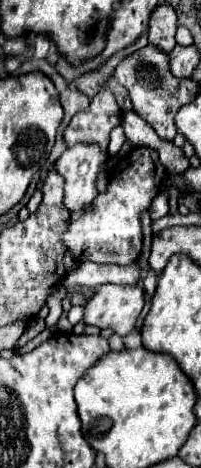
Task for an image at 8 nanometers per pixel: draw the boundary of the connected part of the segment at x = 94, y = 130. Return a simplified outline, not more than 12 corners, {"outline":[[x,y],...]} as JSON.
{"outline":[[101,89],[65,129],[69,147],[95,141],[107,149],[121,109]]}

